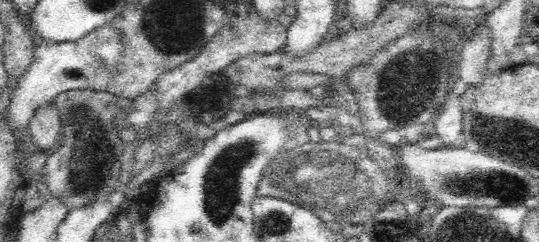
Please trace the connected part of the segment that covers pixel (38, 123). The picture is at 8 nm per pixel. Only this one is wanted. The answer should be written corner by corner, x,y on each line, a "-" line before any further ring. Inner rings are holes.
54,100
39,107
29,126
29,133
32,142
35,143
36,151
48,153
52,151
60,142
61,126
60,112

